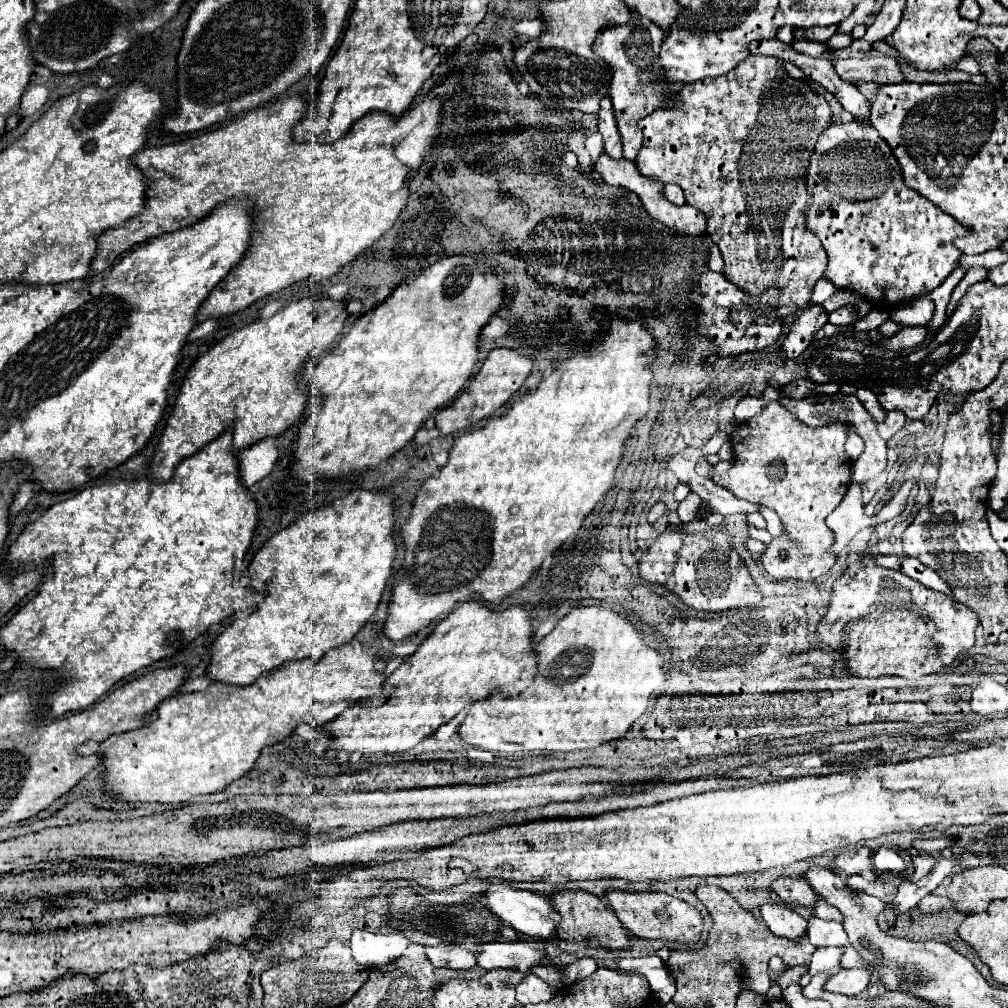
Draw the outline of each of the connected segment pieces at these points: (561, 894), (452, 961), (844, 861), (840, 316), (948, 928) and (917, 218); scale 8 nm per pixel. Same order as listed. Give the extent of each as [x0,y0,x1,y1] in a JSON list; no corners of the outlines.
[[549,890,629,948],[429,948,475,970],[835,846,871,878],[829,306,857,326],[893,908,999,986],[805,122,967,304]]

